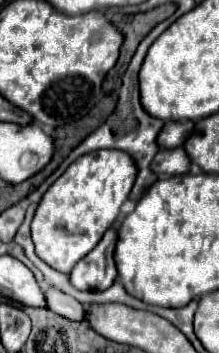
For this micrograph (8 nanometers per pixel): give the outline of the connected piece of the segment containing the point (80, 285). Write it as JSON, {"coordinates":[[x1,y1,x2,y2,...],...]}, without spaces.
{"coordinates":[[115,228,107,230,107,234,103,236,103,242,99,242,99,246,95,250,91,250,91,254,87,254,87,258,83,258,83,262,79,262,79,266,75,266,75,270,71,270,69,278,71,284,77,290,107,290,115,278,117,278,117,268,113,262,113,248,115,248]]}

